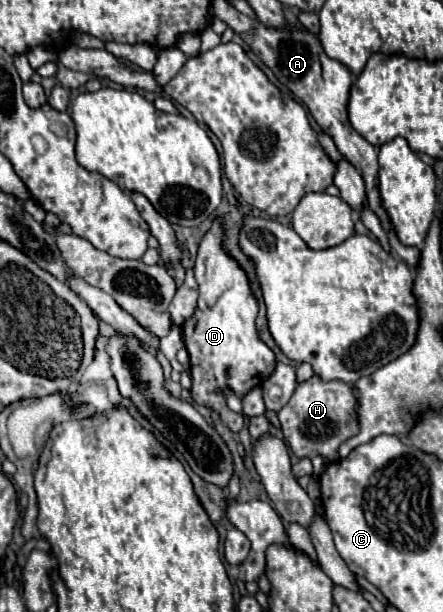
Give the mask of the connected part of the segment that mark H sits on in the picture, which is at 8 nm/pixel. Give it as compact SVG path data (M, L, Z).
M313 374L309 380L297 386L291 400L285 404L285 408L281 408L279 422L287 446L291 446L291 450L299 458L323 456L329 462L335 462L339 458L339 444L359 432L357 392L353 384L347 384L343 380L325 382L317 374Z

